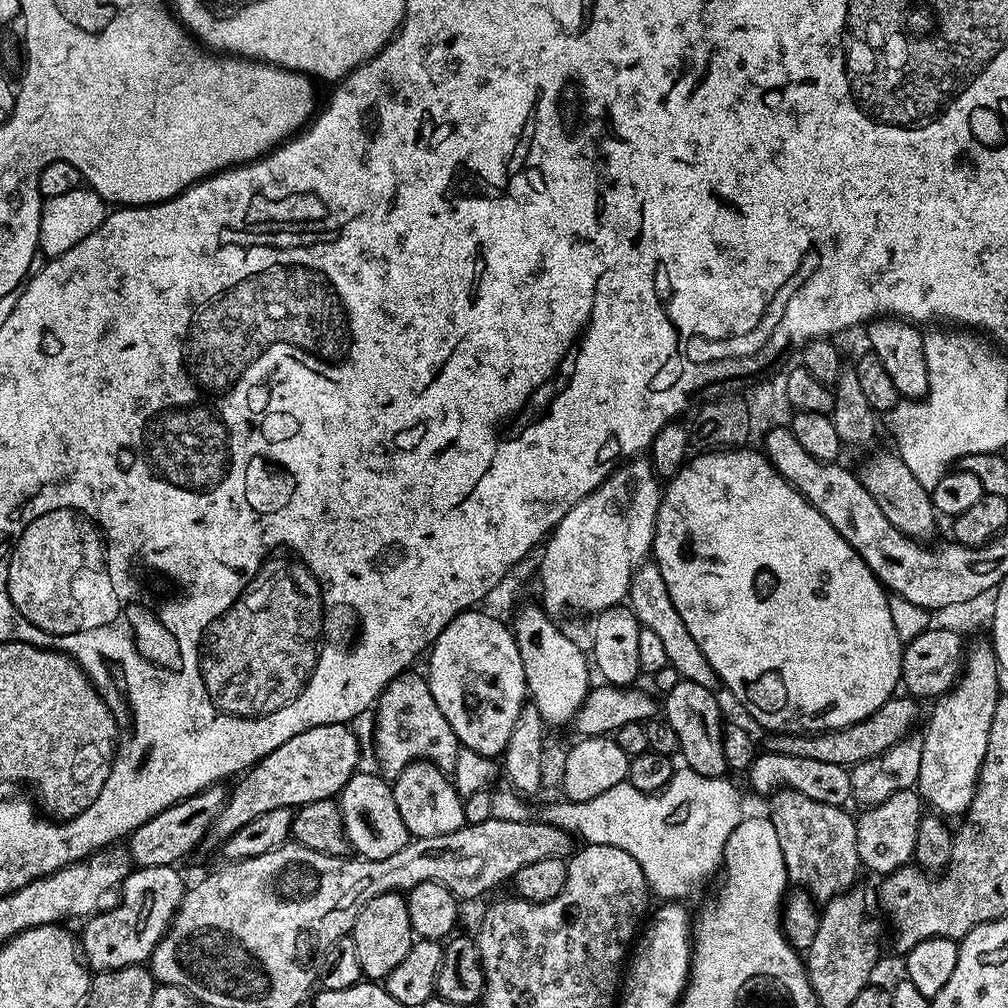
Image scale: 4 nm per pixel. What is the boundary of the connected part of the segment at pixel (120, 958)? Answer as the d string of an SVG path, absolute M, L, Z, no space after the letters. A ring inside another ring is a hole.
M171 864L153 868L133 867L124 879L120 902L110 910L100 912L97 916L89 916L83 921L84 933L79 933L78 943L89 969L109 972L115 968L125 968L151 961L152 951L158 946L168 927L172 925L174 914L186 891L186 883L184 884L183 878L176 871L177 869Z

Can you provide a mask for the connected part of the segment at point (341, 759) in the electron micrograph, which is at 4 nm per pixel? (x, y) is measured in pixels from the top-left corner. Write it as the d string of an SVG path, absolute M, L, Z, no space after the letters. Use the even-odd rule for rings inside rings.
M323 724L308 728L302 734L294 734L294 738L290 738L290 742L282 742L282 746L278 746L278 750L266 754L266 758L253 764L235 781L236 785L231 785L228 801L224 803L215 822L212 823L211 835L213 837L216 835L217 841L223 842L228 839L230 834L234 834L234 830L242 830L242 826L246 826L246 822L254 822L254 818L266 814L266 810L278 810L279 808L295 810L301 804L339 797L346 782L350 782L350 778L356 775L361 764L358 742L348 724Z

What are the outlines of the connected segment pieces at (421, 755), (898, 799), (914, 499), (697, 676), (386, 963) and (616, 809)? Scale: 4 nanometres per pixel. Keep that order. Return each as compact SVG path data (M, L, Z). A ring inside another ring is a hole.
M416 670L403 672L385 686L380 699L374 705L376 714L375 767L379 775L389 782L395 782L415 760L431 760L442 771L451 773L456 764L456 755L462 752L460 739L450 730L450 722L446 722L446 714L438 710L438 702L434 702L434 694L430 694L430 686L423 675Z
M907 788L890 794L886 802L865 807L856 820L858 854L861 865L872 872L887 874L911 865L914 854L914 838L918 838L918 822L922 815L922 801L919 791Z
M892 450L874 453L858 468L858 475L870 498L878 502L878 510L886 514L886 522L890 522L890 526L914 540L928 542L933 539L931 536L936 532L938 513L932 504L932 493L922 486L922 482L918 482L918 478L914 478L914 474L910 474L910 466L902 462L899 454Z
M645 562L636 569L628 587L626 600L641 628L654 630L654 634L658 634L658 639L662 641L662 647L666 650L669 665L677 671L680 679L698 682L698 686L710 689L717 687L716 672L710 666L710 662L706 662L706 654L698 650L698 642L690 638L682 618L678 618L678 610L674 610L674 602L670 602L670 590L666 590L666 582L662 582L660 568L655 562Z
M399 892L378 894L370 902L366 902L366 906L354 922L350 935L354 938L354 946L357 946L361 973L369 981L383 982L390 970L394 970L394 966L398 966L398 962L402 962L402 958L410 954L410 946L414 943L407 899Z
M687 766L673 771L670 782L660 792L643 792L633 784L623 782L611 786L608 790L590 798L589 801L574 802L569 799L564 804L548 804L544 808L543 823L565 828L568 832L582 838L587 844L616 846L626 851L642 866L642 874L646 878L649 889L656 892L664 902L680 902L683 896L692 896L712 875L721 871L724 862L724 847L741 824L740 792L724 776L707 776L698 774Z

